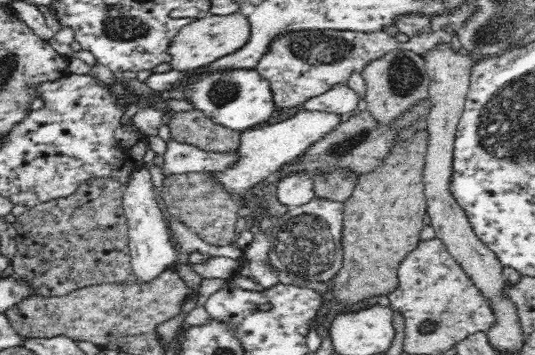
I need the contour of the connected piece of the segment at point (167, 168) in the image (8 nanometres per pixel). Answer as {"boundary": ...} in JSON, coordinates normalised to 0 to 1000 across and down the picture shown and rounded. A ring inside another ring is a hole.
{"boundary":[[[307,344],[297,352],[293,380],[310,397],[307,451],[299,470],[307,501],[342,487],[415,482],[434,454],[441,454],[441,425],[385,428],[351,403],[325,397],[320,389],[316,358]]]}

